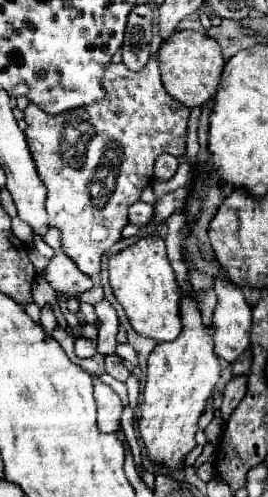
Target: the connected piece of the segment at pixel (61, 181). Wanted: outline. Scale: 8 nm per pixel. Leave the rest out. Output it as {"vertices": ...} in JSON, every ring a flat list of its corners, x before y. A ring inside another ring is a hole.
{"vertices":[[152,53,148,63,146,63,146,69,142,71,130,71,124,63,110,63,104,71,104,79,102,83,106,85,106,99,104,101,98,101,98,103,92,103,92,105,86,105,86,107,78,107,78,109,70,109,66,113,60,113,60,115,46,115,40,107,34,107,34,103,28,103,28,107,24,109,24,121,28,123,26,127,26,141,28,141,28,147,30,147,30,153,36,161,36,169,44,181,44,185,48,187,48,199,46,199,46,211,48,211,48,223,50,227,58,227,62,231,62,249,64,253,74,259,74,263,78,265,78,269,90,277,96,277,100,273,100,257,102,253,106,253,118,239,120,239,120,231,122,227,128,223,128,207,136,201,140,201,140,193,146,185,150,185,152,181,152,167,154,167,154,159,162,153,170,153,170,155,176,155,176,157,182,157,186,153,186,123,188,123,188,115,190,115,190,109,186,109,182,103,178,103,176,99,172,99,162,81,160,81,160,61,158,61,158,53]]}

